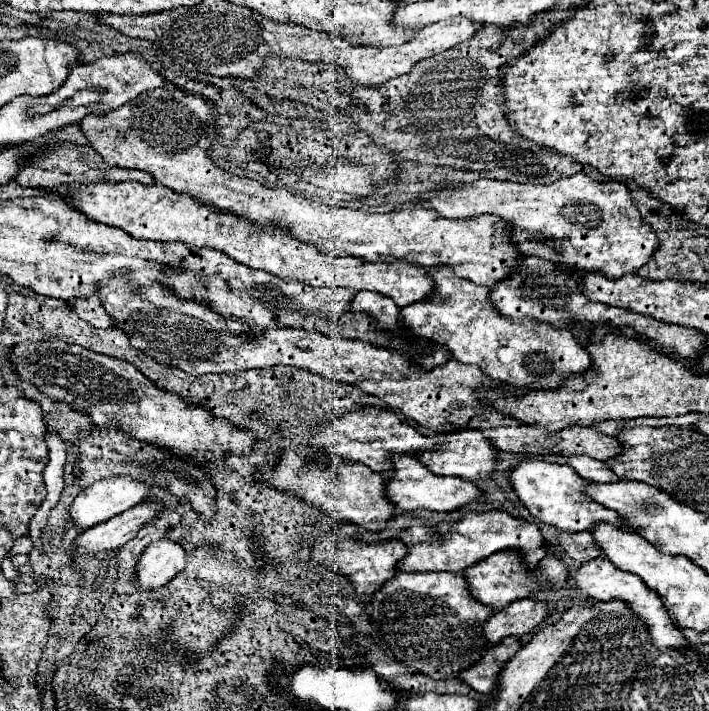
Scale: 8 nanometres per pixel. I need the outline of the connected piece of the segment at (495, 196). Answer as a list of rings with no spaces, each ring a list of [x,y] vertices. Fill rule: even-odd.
[[[575,174],[547,186],[483,178],[461,188],[427,192],[425,200],[445,218],[457,220],[481,214],[509,218],[509,222],[517,226],[513,234],[517,234],[517,246],[521,246],[525,254],[549,260],[557,266],[599,270],[611,280],[637,272],[659,248],[659,238],[653,228],[643,222],[629,188],[619,182],[595,182],[587,174]]]

